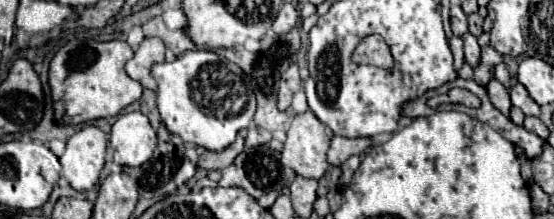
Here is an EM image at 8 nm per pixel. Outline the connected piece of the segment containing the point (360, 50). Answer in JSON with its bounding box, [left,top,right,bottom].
[352,35,394,69]

